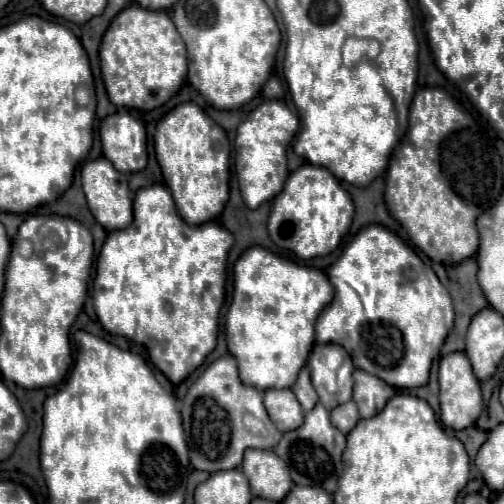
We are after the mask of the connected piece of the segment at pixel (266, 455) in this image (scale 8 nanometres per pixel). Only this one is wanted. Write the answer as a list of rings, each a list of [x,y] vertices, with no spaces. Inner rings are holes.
[[[248,449],[244,453],[242,471],[250,481],[254,497],[280,503],[292,487],[288,467],[284,467],[284,461],[274,451]]]

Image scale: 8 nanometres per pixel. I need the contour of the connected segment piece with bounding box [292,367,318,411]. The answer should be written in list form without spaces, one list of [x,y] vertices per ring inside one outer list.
[[[306,367],[300,371],[298,381],[294,383],[292,391],[294,391],[294,395],[298,397],[298,401],[300,401],[300,405],[302,405],[304,411],[310,411],[310,409],[318,403],[318,395],[316,395],[312,383],[310,383],[310,373],[308,373]]]

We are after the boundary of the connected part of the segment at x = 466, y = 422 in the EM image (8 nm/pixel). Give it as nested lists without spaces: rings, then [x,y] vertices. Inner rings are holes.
[[[464,353],[444,355],[440,359],[438,383],[440,383],[440,419],[442,419],[442,423],[456,431],[472,427],[482,411],[482,393],[480,393],[478,379],[474,385],[474,373],[472,373],[472,365],[468,363],[468,357]]]

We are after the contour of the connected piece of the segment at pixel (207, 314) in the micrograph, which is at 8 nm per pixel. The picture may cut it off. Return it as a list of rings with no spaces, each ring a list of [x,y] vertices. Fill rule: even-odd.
[[[166,185],[138,189],[132,225],[108,233],[98,257],[94,309],[102,327],[142,345],[150,361],[178,385],[216,347],[226,259],[232,243],[232,233],[218,223],[200,227],[184,223]]]

